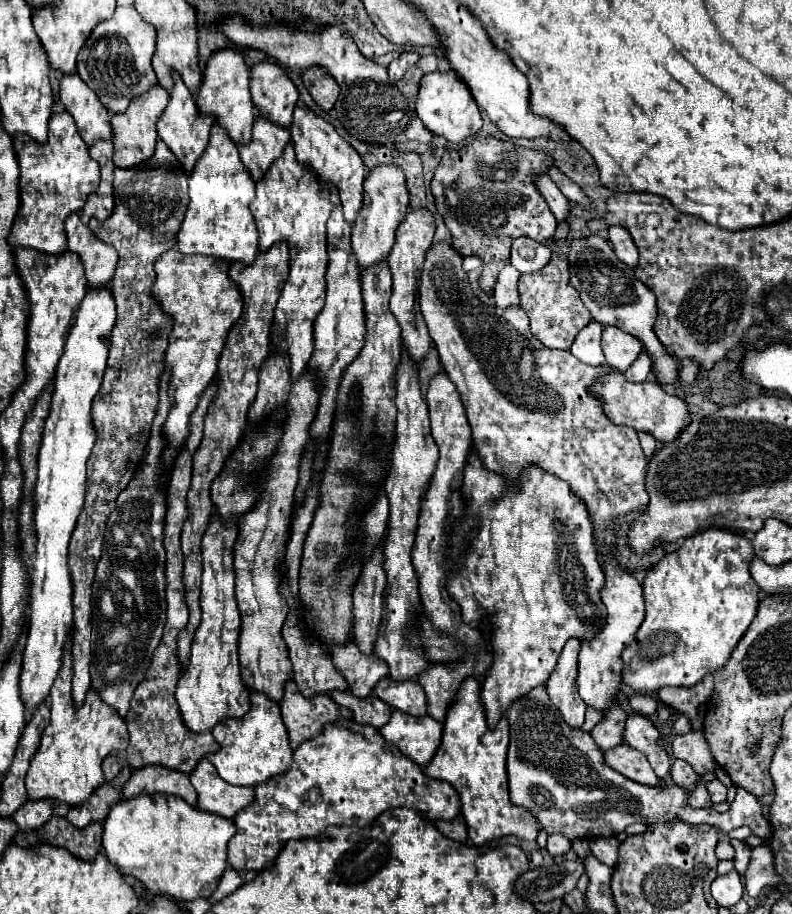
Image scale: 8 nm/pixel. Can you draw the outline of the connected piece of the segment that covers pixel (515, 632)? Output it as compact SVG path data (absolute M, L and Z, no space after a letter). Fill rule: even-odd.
M472 451L462 485L468 517L452 537L452 557L462 551L462 537L472 525L480 525L480 533L464 555L460 571L450 573L448 591L462 609L462 623L490 633L494 659L480 687L480 701L490 729L496 727L498 719L504 715L508 705L516 701L516 697L522 697L528 689L548 681L568 637L580 637L580 641L584 641L584 637L592 637L592 633L604 625L604 605L600 605L604 573L600 573L592 521L584 503L572 497L564 481L558 481L558 477L548 473L540 473L540 469L528 469L524 489L516 497L502 497L492 505L492 509L488 509L488 497L496 497L496 493L500 493L500 477L488 477L488 473L476 465L476 451Z

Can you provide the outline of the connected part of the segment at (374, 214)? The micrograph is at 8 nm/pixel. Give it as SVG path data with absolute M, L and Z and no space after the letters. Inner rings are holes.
M378 165L378 167L370 169L370 173L364 181L362 209L354 221L354 227L352 227L352 249L354 249L354 255L356 255L362 269L388 257L388 253L394 245L396 229L398 229L400 221L404 219L408 205L410 205L410 199L408 199L406 179L404 179L404 171L400 167Z

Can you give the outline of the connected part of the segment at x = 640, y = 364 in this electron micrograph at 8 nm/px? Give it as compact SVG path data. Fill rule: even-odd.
M642 351L642 353L638 355L638 359L626 369L624 377L626 377L628 381L642 383L642 381L650 379L650 367L652 367L652 363L646 359L646 351Z

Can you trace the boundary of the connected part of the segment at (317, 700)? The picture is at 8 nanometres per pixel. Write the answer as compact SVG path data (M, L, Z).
M292 679L284 685L280 711L290 735L292 749L296 749L302 741L316 737L326 723L334 723L340 717L340 707L330 699L330 695L316 695L306 699L296 689Z

